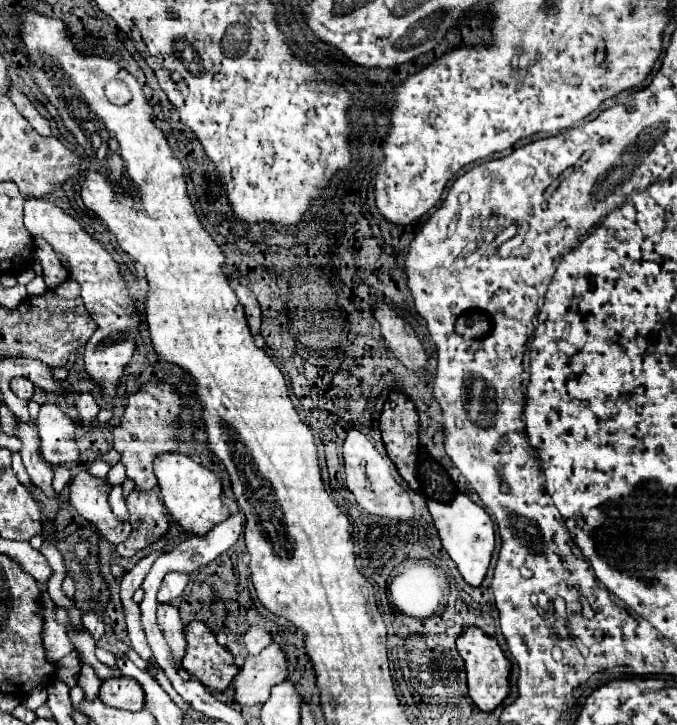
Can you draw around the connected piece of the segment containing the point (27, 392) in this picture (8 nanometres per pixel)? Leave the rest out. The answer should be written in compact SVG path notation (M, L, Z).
M12 378L10 388L18 398L24 398L24 400L30 400L34 394L34 384L28 378Z

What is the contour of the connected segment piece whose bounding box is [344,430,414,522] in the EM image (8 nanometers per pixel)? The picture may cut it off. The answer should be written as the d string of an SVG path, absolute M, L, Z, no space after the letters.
M350 430L344 442L344 466L346 466L346 484L348 490L354 494L356 502L372 516L388 518L396 522L414 520L414 506L408 492L396 482L392 476L390 464L378 454L378 450L368 442L360 432Z

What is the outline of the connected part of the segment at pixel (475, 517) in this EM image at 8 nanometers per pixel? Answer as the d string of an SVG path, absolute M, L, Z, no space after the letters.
M458 492L452 502L428 500L428 510L434 518L434 526L438 528L442 546L448 552L448 556L456 562L456 568L460 570L462 578L470 586L480 586L480 582L484 580L486 570L490 566L490 560L492 560L492 554L494 554L494 544L496 544L494 524L490 520L488 512L482 506L474 504L462 492Z

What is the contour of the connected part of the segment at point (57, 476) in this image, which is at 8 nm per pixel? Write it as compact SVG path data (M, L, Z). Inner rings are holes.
M58 466L58 468L54 468L54 484L52 484L52 486L54 486L56 492L62 492L62 488L70 484L70 480L72 480L72 472L70 472L70 468L66 468L66 466Z

